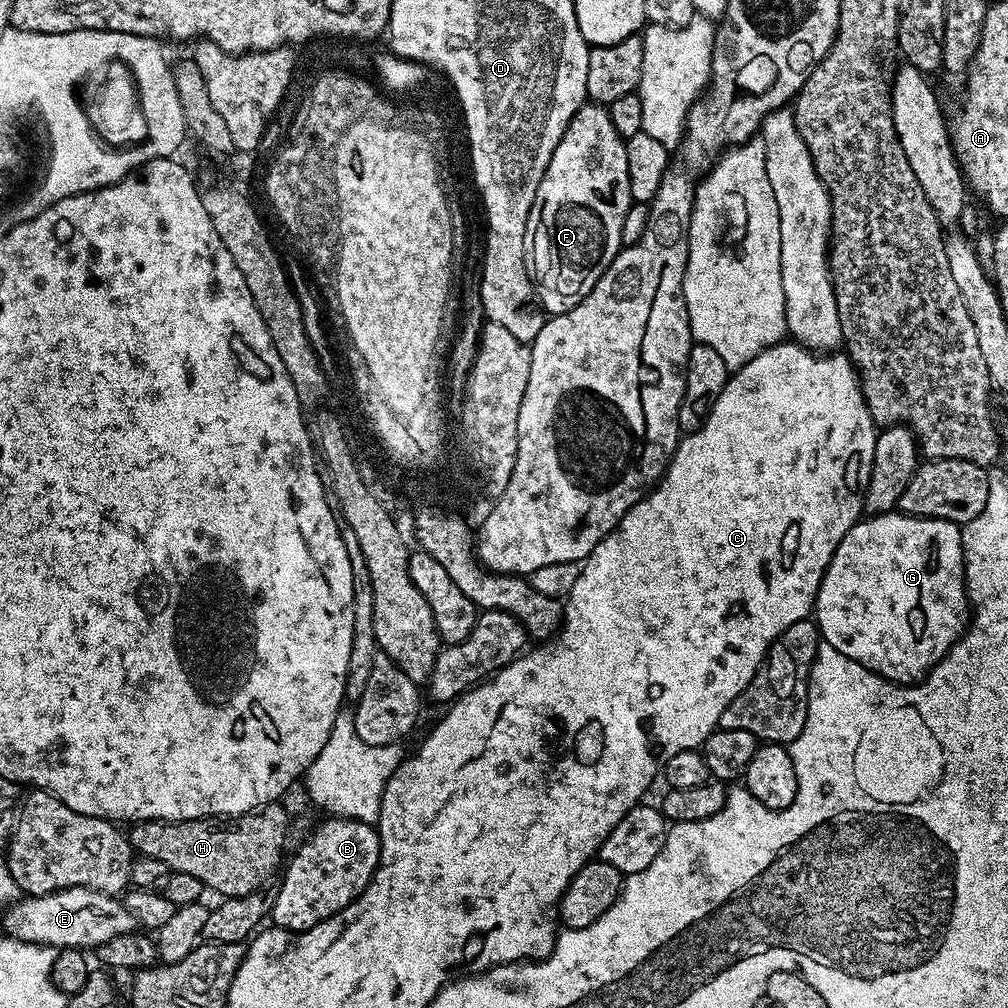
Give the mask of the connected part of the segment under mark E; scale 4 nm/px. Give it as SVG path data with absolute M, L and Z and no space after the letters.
M63 888L61 892L51 892L45 896L25 895L7 909L6 915L8 915L7 935L25 940L27 944L43 944L57 950L62 948L90 950L97 944L105 944L110 938L116 938L118 934L134 932L138 928L136 919L128 913L127 908L116 896L108 896L93 888Z

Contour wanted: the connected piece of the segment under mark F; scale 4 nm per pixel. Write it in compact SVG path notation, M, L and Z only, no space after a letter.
M585 102L582 107L574 114L572 121L568 123L568 129L562 134L558 146L554 146L554 154L542 174L542 182L538 182L538 190L534 194L534 202L530 206L530 218L526 222L526 234L524 235L524 258L528 262L528 277L532 280L534 296L542 305L545 313L557 316L563 312L570 311L574 306L594 290L598 278L610 266L610 262L618 255L622 247L620 239L622 238L622 222L628 213L628 207L634 203L630 194L630 178L626 174L626 141L614 130L614 122L610 122L610 114L607 107L601 106L595 102Z

